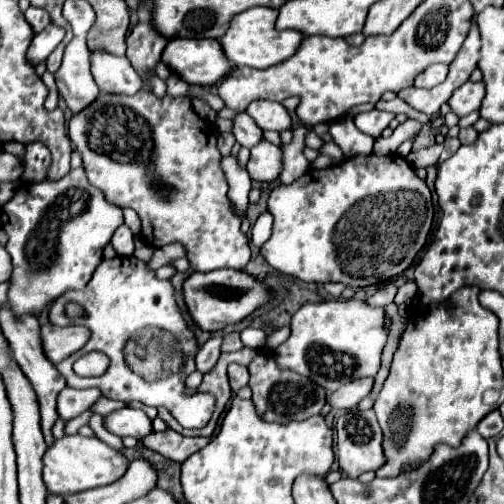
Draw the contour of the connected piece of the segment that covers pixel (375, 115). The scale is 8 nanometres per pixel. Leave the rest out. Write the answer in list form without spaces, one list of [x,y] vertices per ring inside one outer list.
[[[369,110],[369,112],[363,112],[363,114],[357,114],[353,120],[355,120],[355,126],[363,132],[363,134],[369,134],[373,138],[379,138],[381,132],[389,126],[389,122],[395,118],[395,114],[391,112],[381,112],[381,110]]]

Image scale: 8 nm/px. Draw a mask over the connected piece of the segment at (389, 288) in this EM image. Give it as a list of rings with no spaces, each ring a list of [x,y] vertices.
[[[387,284],[387,286],[379,288],[373,296],[369,296],[365,302],[367,302],[369,306],[381,306],[381,308],[385,308],[387,304],[393,302],[395,292],[397,292],[397,286],[395,286],[395,284]]]

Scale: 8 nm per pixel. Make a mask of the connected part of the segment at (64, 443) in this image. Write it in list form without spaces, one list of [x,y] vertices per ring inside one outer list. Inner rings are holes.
[[[81,434],[63,436],[61,440],[55,440],[51,448],[47,448],[43,466],[43,480],[51,494],[65,496],[73,492],[83,492],[97,486],[107,486],[115,480],[119,480],[129,466],[129,460],[115,448],[107,446],[105,442],[97,438],[85,438]]]

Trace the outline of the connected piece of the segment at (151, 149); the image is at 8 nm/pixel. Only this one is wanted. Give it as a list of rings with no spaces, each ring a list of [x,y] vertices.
[[[99,92],[97,100],[73,114],[69,120],[69,140],[83,154],[83,168],[93,186],[105,192],[105,198],[119,208],[133,208],[141,218],[141,234],[147,244],[161,248],[169,242],[181,242],[187,248],[191,270],[209,272],[217,268],[243,270],[249,262],[247,236],[241,232],[241,218],[235,214],[227,198],[227,180],[219,166],[217,128],[199,118],[189,96],[173,98],[165,94],[157,98],[153,92],[137,92],[135,96],[109,96]]]

